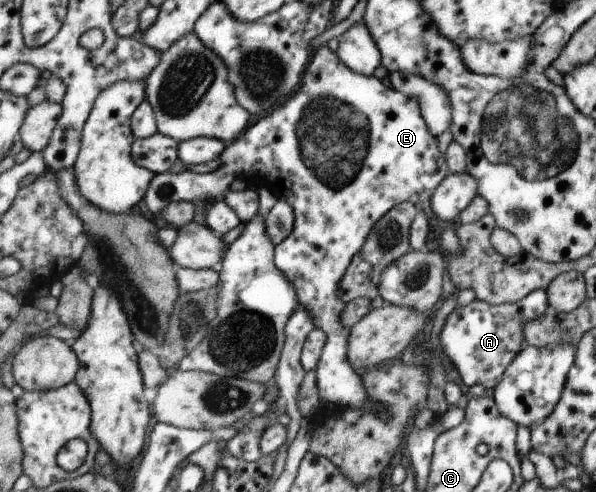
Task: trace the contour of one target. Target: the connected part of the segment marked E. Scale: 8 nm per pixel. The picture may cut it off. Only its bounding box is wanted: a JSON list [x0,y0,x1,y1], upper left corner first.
[143,45,448,419]

